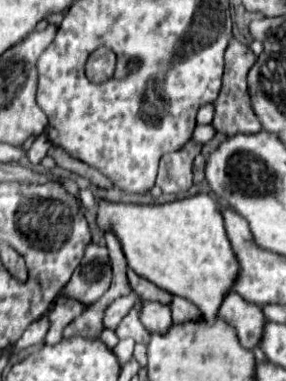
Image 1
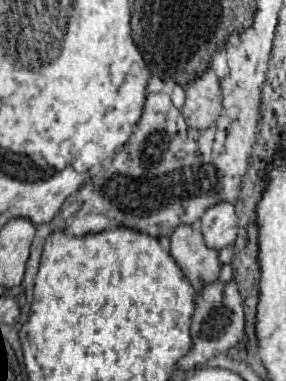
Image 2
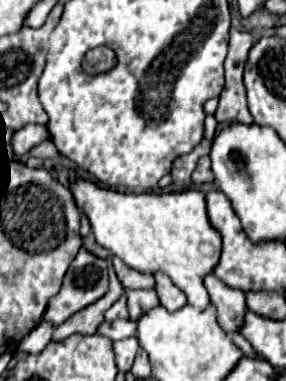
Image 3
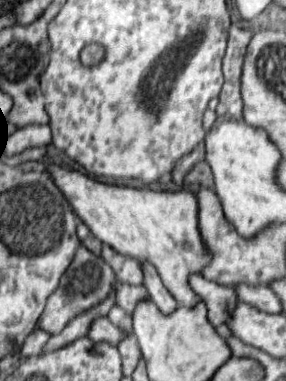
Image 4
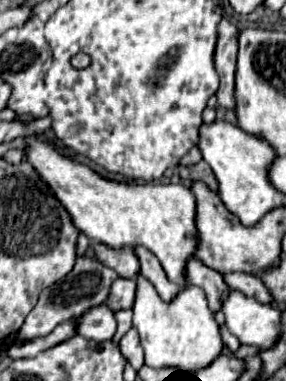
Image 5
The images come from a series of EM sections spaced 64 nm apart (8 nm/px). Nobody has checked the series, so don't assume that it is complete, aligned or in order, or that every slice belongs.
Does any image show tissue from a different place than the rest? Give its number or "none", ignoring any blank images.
2

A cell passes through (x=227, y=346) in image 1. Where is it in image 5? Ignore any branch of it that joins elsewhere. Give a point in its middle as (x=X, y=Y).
(x=183, y=334)

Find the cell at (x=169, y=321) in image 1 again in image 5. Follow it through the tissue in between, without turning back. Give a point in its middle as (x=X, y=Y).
(x=123, y=292)

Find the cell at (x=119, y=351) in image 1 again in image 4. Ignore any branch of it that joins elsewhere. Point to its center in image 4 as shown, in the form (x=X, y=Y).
(x=129, y=351)

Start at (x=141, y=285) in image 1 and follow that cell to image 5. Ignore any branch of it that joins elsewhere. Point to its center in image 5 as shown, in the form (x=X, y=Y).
(x=125, y=263)

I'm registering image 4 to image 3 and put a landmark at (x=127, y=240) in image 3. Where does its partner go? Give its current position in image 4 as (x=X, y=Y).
(x=126, y=235)

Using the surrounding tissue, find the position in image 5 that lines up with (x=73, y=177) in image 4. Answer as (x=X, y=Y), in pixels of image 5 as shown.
(x=76, y=175)

